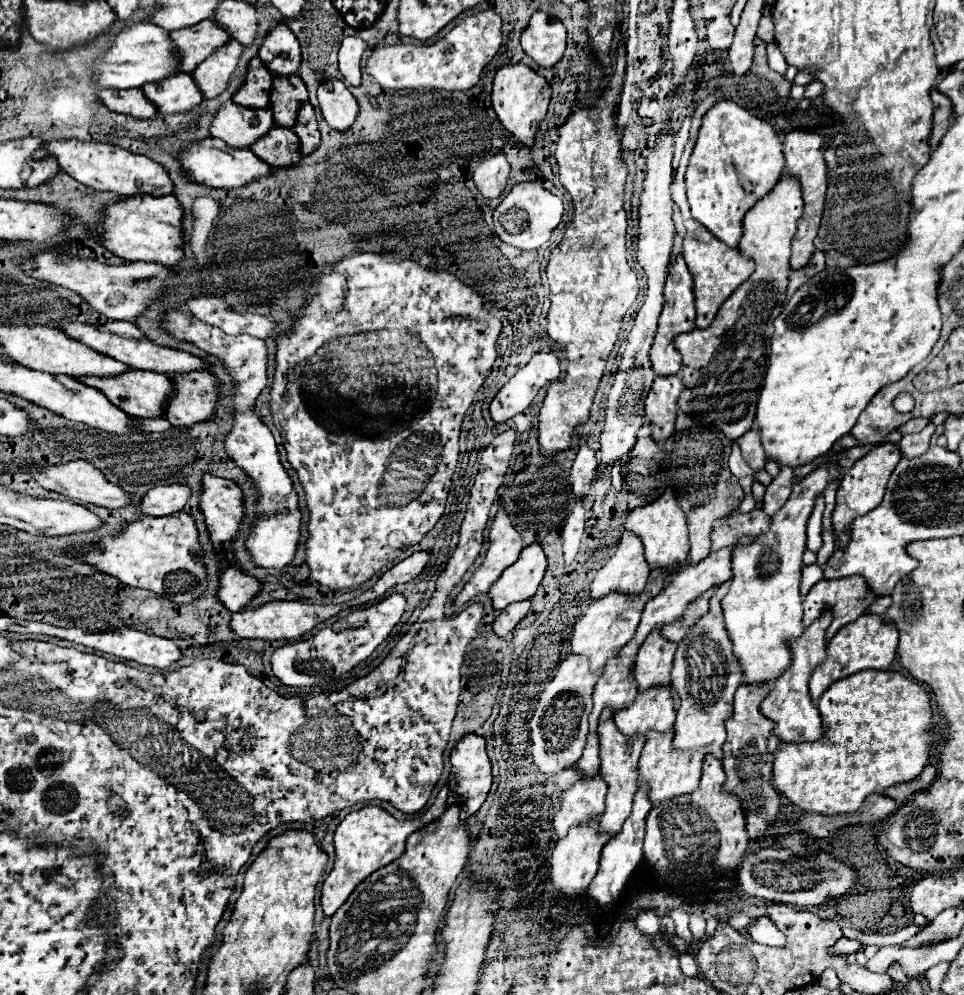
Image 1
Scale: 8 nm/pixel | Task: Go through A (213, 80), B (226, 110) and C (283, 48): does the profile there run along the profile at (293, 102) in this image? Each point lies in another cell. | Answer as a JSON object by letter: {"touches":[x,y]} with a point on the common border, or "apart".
{"A":"apart","B":{"touches":[272,114]},"C":{"touches":[285,75]}}

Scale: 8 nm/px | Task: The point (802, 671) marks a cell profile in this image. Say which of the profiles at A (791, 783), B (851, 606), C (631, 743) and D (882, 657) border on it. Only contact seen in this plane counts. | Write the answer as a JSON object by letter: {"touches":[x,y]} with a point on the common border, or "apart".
{"A":{"touches":[812,740]},"B":{"touches":[819,616]},"C":"apart","D":{"touches":[813,671]}}

